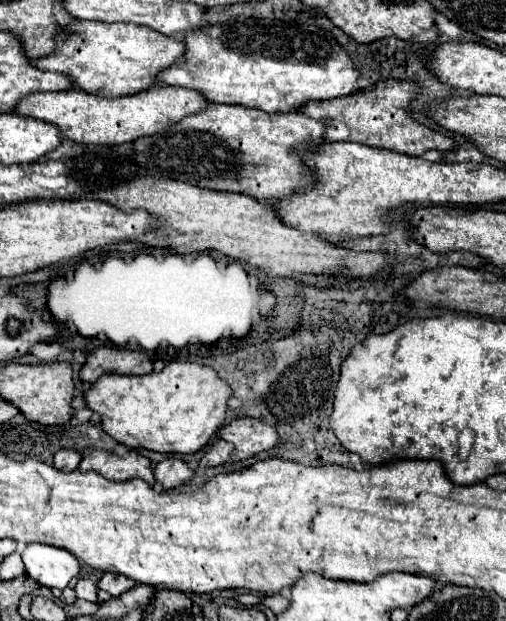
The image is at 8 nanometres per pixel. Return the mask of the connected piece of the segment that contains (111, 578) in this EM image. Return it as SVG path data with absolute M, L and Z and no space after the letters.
M106 571L98 581L98 587L108 591L112 597L120 597L124 591L128 591L134 585L136 583L130 581L130 577L122 577L122 573L112 573L112 571Z

